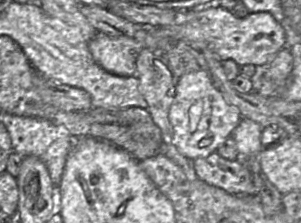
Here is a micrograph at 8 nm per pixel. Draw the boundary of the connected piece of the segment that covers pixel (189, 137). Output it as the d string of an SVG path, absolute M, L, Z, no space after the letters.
M208 71L189 72L177 79L168 117L173 131L173 144L191 161L216 152L242 118L238 109L230 105L215 87Z

